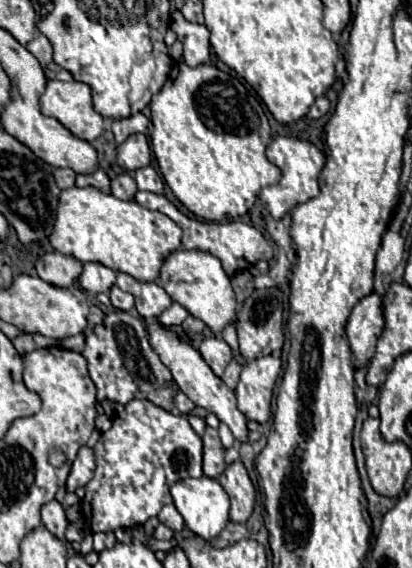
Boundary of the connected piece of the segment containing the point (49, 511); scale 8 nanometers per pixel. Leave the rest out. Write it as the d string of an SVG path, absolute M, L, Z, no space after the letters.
M51 500L49 504L45 504L45 508L41 508L41 520L45 524L45 528L57 536L59 540L65 540L65 528L67 528L67 518L65 518L65 510L57 500Z

